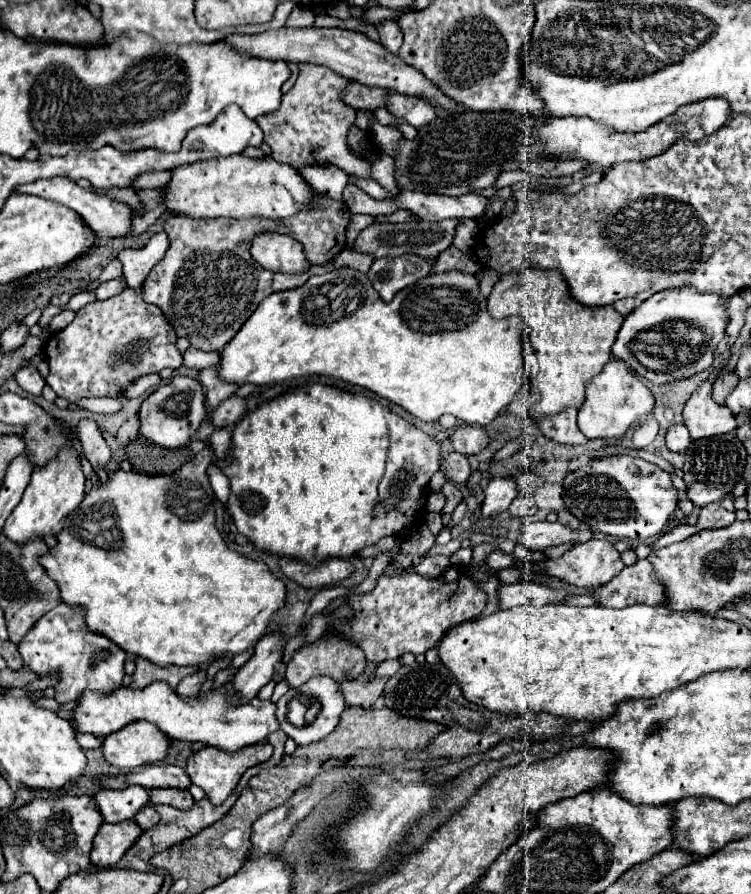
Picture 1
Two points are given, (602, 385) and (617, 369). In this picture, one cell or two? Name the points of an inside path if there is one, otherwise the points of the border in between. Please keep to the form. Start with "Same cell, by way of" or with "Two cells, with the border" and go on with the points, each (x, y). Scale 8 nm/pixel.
Same cell, by way of (608, 377)

